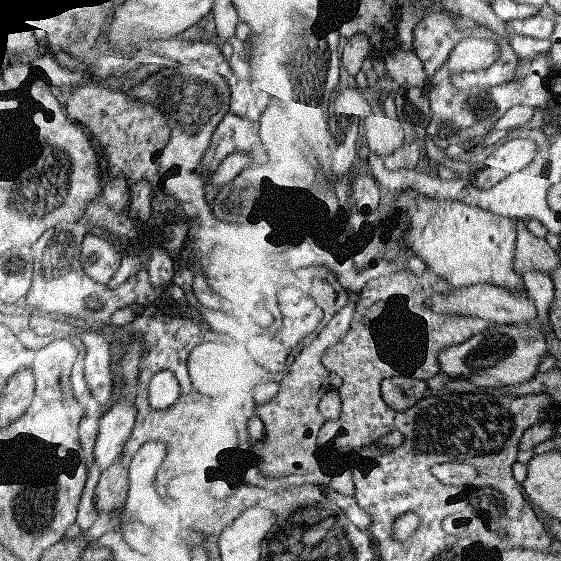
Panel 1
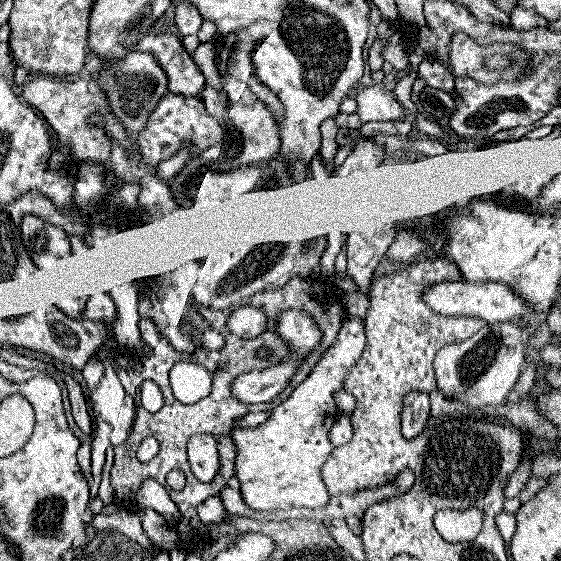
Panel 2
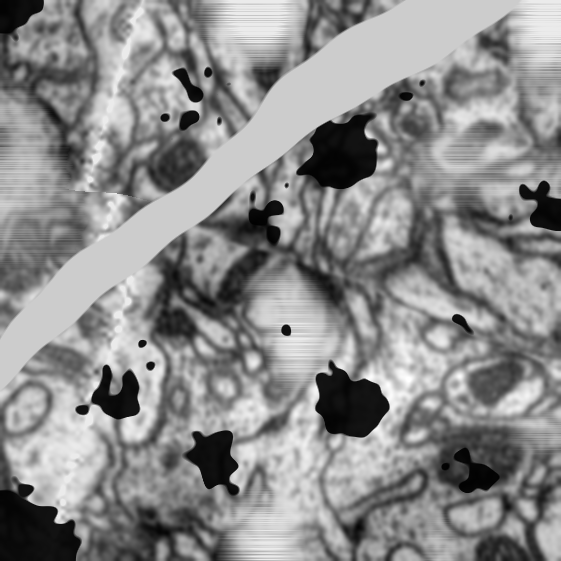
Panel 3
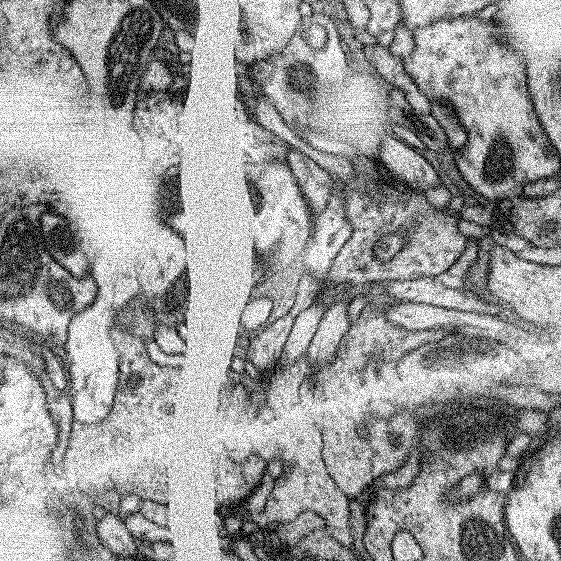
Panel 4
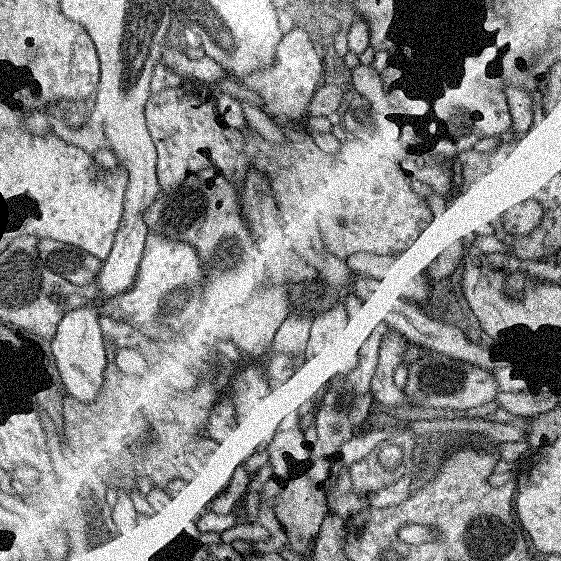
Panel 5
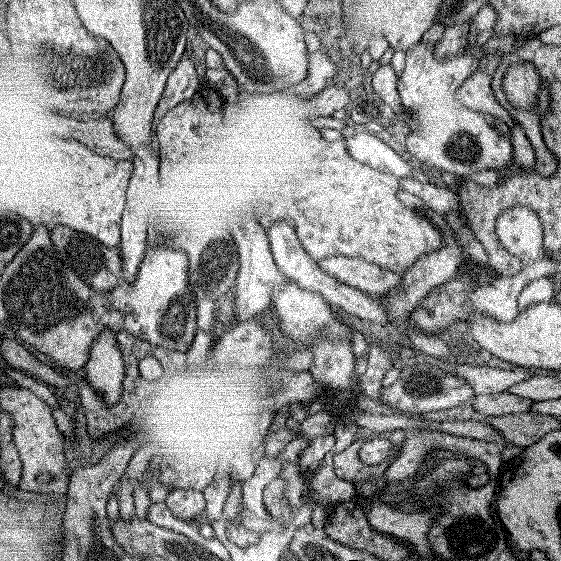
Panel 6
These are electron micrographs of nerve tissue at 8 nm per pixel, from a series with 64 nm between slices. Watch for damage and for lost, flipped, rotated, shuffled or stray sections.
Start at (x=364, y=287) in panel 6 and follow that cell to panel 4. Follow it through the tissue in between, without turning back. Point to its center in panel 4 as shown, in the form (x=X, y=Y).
(x=441, y=289)

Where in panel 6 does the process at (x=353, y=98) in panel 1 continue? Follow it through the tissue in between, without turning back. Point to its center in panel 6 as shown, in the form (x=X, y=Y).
(x=368, y=150)

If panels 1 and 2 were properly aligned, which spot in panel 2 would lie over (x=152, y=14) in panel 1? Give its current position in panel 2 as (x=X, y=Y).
(x=125, y=9)

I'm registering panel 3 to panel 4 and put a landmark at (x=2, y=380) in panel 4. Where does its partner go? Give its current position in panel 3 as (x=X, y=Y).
(x=36, y=406)

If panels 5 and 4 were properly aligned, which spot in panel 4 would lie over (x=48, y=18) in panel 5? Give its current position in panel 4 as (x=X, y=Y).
(x=29, y=43)

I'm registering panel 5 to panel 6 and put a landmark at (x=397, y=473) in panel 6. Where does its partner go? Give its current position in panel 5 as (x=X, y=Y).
(x=417, y=482)

